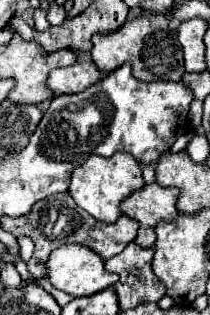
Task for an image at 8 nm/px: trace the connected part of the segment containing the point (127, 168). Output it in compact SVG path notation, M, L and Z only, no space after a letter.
M117 152L111 158L101 158L101 156L91 154L81 166L77 166L73 170L69 194L95 220L115 222L121 216L121 210L119 210L121 200L125 200L131 192L135 192L137 188L143 188L143 186L145 186L145 182L141 176L141 166L137 164L137 160L131 154Z

